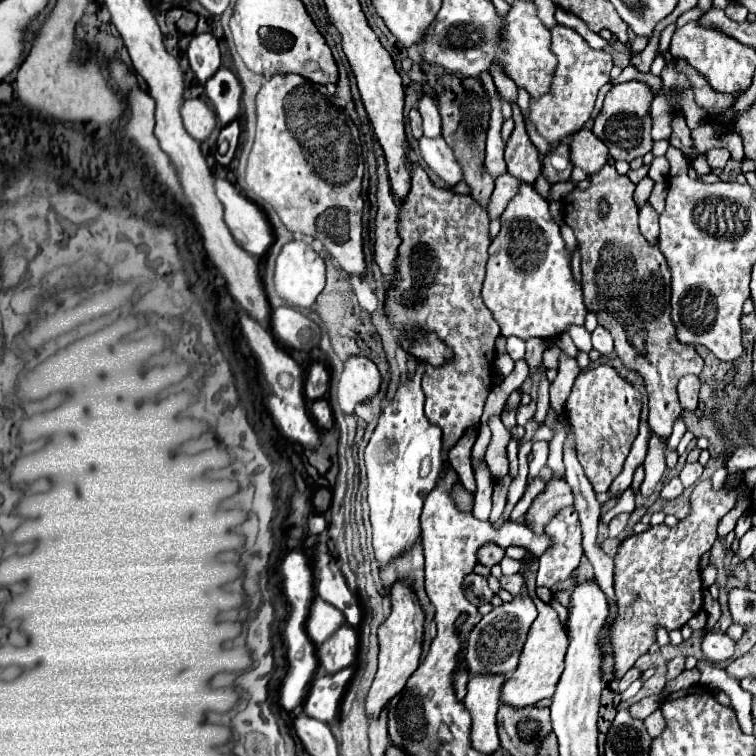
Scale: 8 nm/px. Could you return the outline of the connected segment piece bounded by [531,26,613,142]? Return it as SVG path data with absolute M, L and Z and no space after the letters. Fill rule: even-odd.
M555 26L551 30L551 38L553 38L551 50L557 56L559 66L553 76L551 92L539 100L531 100L531 120L535 122L537 132L545 140L559 142L563 136L573 134L587 124L587 120L593 112L593 104L595 104L599 88L609 82L609 72L613 68L613 60L611 60L609 52L589 48L587 42L571 28Z

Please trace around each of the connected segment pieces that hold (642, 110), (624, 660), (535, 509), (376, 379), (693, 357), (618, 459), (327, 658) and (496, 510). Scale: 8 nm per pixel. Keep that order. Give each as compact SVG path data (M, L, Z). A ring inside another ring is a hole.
M639 80L617 84L607 92L603 108L601 108L599 116L595 118L591 130L597 138L601 138L605 142L613 160L631 162L639 156L645 156L651 150L653 140L651 140L649 106L651 106L653 98L655 98L653 88L647 86L645 82L639 82Z
M711 480L699 482L691 492L691 510L689 514L679 520L677 526L669 528L665 524L651 526L643 534L633 534L627 540L621 542L619 552L615 556L615 594L617 594L617 610L619 616L611 626L611 644L615 654L615 674L621 678L639 656L643 656L649 646L655 642L655 632L659 626L663 626L667 632L681 628L687 624L689 618L693 618L703 608L703 588L701 588L701 570L699 560L705 552L711 550L715 538L717 538L717 524L719 520L735 506L737 500L737 488L731 488L729 482L723 484L723 488L713 490Z
M565 480L547 482L547 490L533 500L533 504L527 512L531 530L537 534L543 534L543 526L551 520L551 516L559 508L571 506L571 504L573 504L573 492Z
M353 356L345 362L343 376L339 380L339 406L345 414L353 414L355 406L373 398L379 392L381 374L377 366L363 356Z
M605 164L599 172L593 172L589 176L589 188L579 190L573 188L565 200L563 200L563 212L567 226L573 228L579 250L581 250L581 272L583 272L583 298L587 304L587 310L597 314L597 320L603 328L607 328L615 338L615 350L623 364L629 370L635 370L643 376L647 396L649 396L649 426L659 438L669 438L673 424L681 416L683 408L677 398L677 382L685 374L699 374L703 370L703 360L695 352L693 346L685 346L677 340L675 328L669 318L669 268L665 258L661 256L657 246L651 246L643 234L639 232L637 224L637 206L633 202L633 190L635 184L627 178L617 174L615 166Z
M601 364L577 376L571 396L565 404L565 416L573 426L577 440L577 458L583 466L585 476L597 494L607 492L611 482L623 470L623 462L637 436L641 392L623 380L611 364Z
M343 624L339 632L335 632L325 644L317 648L317 658L323 672L331 674L355 664L357 646L357 632L349 624Z
M506 475L496 481L493 490L493 504L488 521L493 525L502 515L506 504L507 492L512 482L512 478Z

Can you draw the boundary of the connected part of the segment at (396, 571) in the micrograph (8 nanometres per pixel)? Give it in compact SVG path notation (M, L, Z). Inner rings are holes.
M421 540L415 544L415 552L407 552L407 556L399 556L399 560L391 560L387 568L381 568L381 580L385 588L391 588L395 580L409 580L421 600L421 606L427 614L427 620L433 618L431 604L423 588L423 546Z

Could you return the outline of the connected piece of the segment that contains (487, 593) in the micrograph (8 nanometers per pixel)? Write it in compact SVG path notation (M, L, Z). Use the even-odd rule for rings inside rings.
M469 574L469 576L465 578L463 592L465 592L467 600L473 602L473 604L477 604L477 606L489 604L491 598L495 596L495 594L491 592L491 588L487 586L487 580L485 580L483 576L479 576L479 574Z

